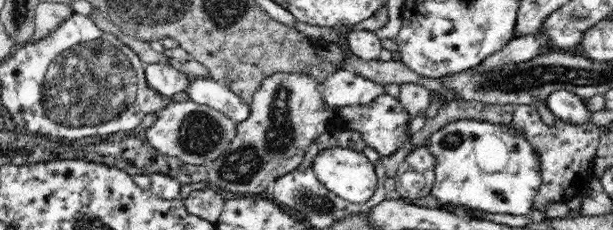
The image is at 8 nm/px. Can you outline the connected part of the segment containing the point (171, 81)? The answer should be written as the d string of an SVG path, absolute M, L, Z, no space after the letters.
M169 63L146 64L144 72L149 87L165 98L171 98L176 93L185 92L185 88L190 84L189 75L178 71Z

